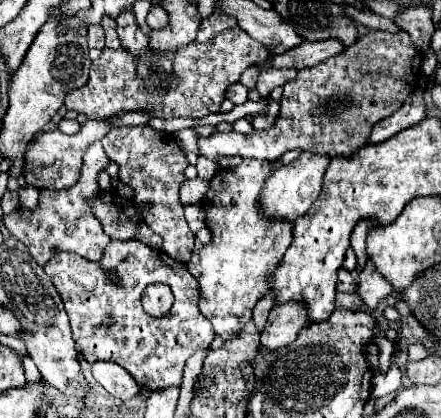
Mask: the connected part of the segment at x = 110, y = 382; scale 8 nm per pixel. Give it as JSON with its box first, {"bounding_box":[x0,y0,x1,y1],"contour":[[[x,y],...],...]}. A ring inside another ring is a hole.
{"bounding_box":[92,361,140,401],"contour":[[[98,361],[92,365],[92,373],[94,373],[94,379],[114,397],[122,399],[122,401],[128,401],[132,399],[138,391],[140,391],[140,385],[134,381],[134,377],[122,369],[120,365],[116,363],[108,363],[108,361]]]}

